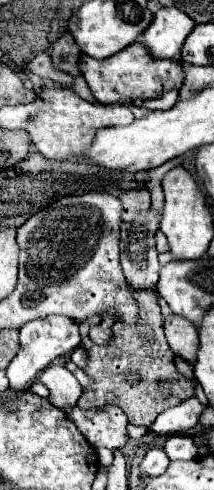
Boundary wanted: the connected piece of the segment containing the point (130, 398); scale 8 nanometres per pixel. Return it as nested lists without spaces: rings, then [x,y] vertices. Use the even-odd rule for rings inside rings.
[[[134,290],[134,300],[138,302],[140,308],[140,324],[144,324],[148,330],[152,330],[152,340],[144,338],[142,332],[138,332],[136,326],[124,322],[124,320],[116,320],[114,324],[114,342],[106,348],[96,346],[94,342],[90,342],[88,338],[88,328],[94,324],[94,320],[84,320],[82,324],[82,346],[88,354],[88,366],[84,368],[84,372],[90,376],[92,384],[88,388],[84,388],[78,406],[88,410],[88,408],[100,408],[106,404],[114,404],[120,406],[124,410],[124,414],[128,416],[130,424],[136,426],[150,426],[156,416],[160,412],[164,412],[166,408],[172,408],[176,404],[182,404],[188,398],[194,398],[194,388],[196,388],[196,380],[194,378],[186,378],[182,376],[176,366],[174,366],[174,352],[170,350],[164,332],[162,332],[162,316],[160,316],[160,306],[156,300],[156,292],[154,290]],[[130,370],[140,374],[140,382],[138,384],[128,384],[126,376],[130,374]]]

